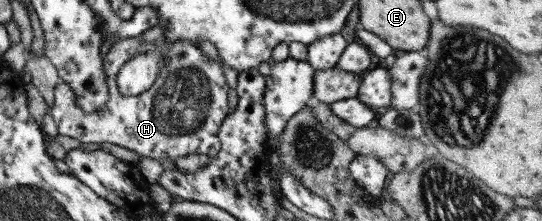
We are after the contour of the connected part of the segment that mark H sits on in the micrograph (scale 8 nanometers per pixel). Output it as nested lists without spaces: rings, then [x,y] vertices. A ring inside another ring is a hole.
[[[135,36],[117,40],[109,46],[107,53],[102,56],[108,100],[99,111],[84,113],[76,104],[73,90],[65,82],[57,83],[50,112],[58,135],[77,139],[81,144],[119,145],[137,153],[139,157],[149,157],[155,161],[171,159],[175,162],[178,157],[190,153],[210,157],[215,155],[220,148],[217,132],[228,114],[229,87],[225,84],[219,64],[191,42],[180,41],[168,47],[168,62],[162,65],[155,81],[143,93],[124,96],[118,92],[116,75],[119,68],[137,53],[144,53],[158,45],[159,41],[140,44],[140,39]]]

